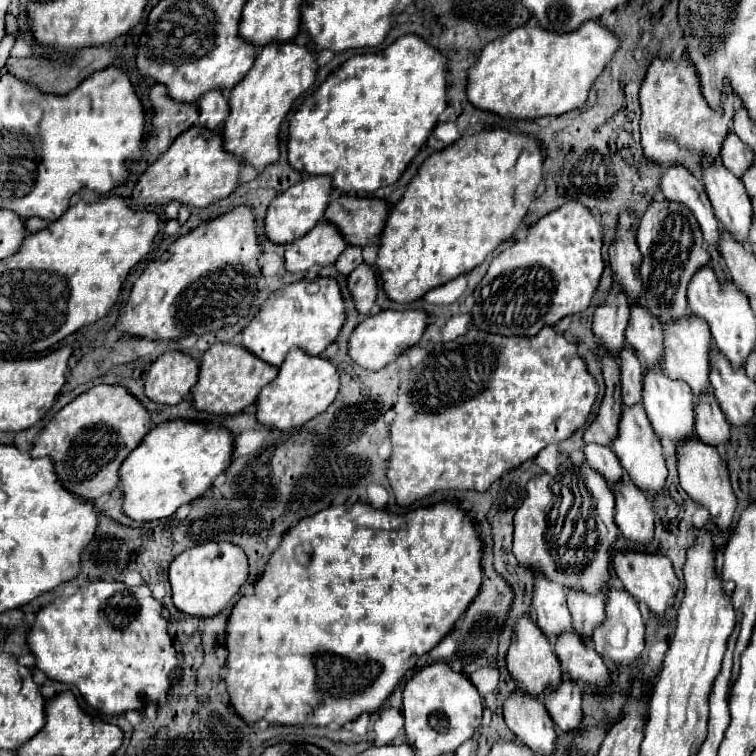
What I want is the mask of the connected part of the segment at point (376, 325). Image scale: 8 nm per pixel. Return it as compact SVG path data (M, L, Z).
M384 310L370 318L364 318L350 334L348 340L348 356L366 370L382 370L390 362L394 362L400 354L404 354L408 348L416 346L426 330L426 314L422 310Z

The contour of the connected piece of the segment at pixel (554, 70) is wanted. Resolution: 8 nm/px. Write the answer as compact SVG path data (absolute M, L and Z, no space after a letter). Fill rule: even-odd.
M598 20L584 22L570 34L546 32L536 22L528 22L482 48L476 64L468 70L466 94L474 108L502 118L560 116L584 106L594 80L612 60L616 48L618 38Z

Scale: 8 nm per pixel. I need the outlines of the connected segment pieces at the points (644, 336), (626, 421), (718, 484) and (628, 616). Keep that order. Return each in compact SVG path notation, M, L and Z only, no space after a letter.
M630 304L630 320L626 326L626 340L644 358L644 368L662 364L662 324L646 306Z
M622 404L622 416L620 416L620 424L618 424L618 434L614 438L612 450L616 452L620 464L624 466L624 470L628 472L630 480L636 482L636 486L644 492L662 492L662 486L666 482L666 462L664 462L664 454L662 454L662 444L656 438L652 424L646 416L646 410L642 404L634 404L634 406L624 406Z
M694 434L694 438L688 438L678 446L678 474L680 474L680 486L684 488L684 492L710 512L710 516L714 518L714 522L722 532L728 530L732 522L732 514L736 510L736 496L732 492L732 486L728 480L728 468L720 456L720 450L710 444L704 444Z
M612 584L608 586L606 596L606 618L598 628L594 628L592 642L600 654L608 654L616 664L628 666L644 650L644 622L640 616L640 608L626 590L618 590Z

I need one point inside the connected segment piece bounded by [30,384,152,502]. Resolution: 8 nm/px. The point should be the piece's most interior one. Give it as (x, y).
(89, 438)

